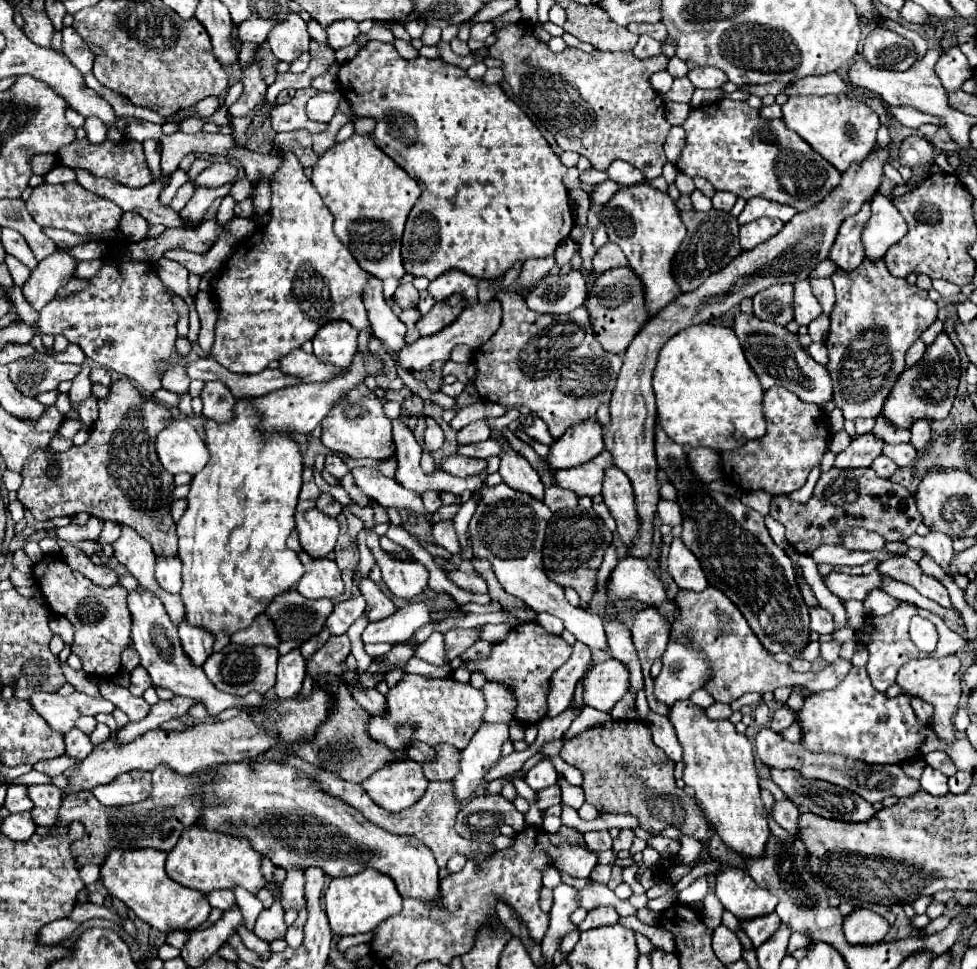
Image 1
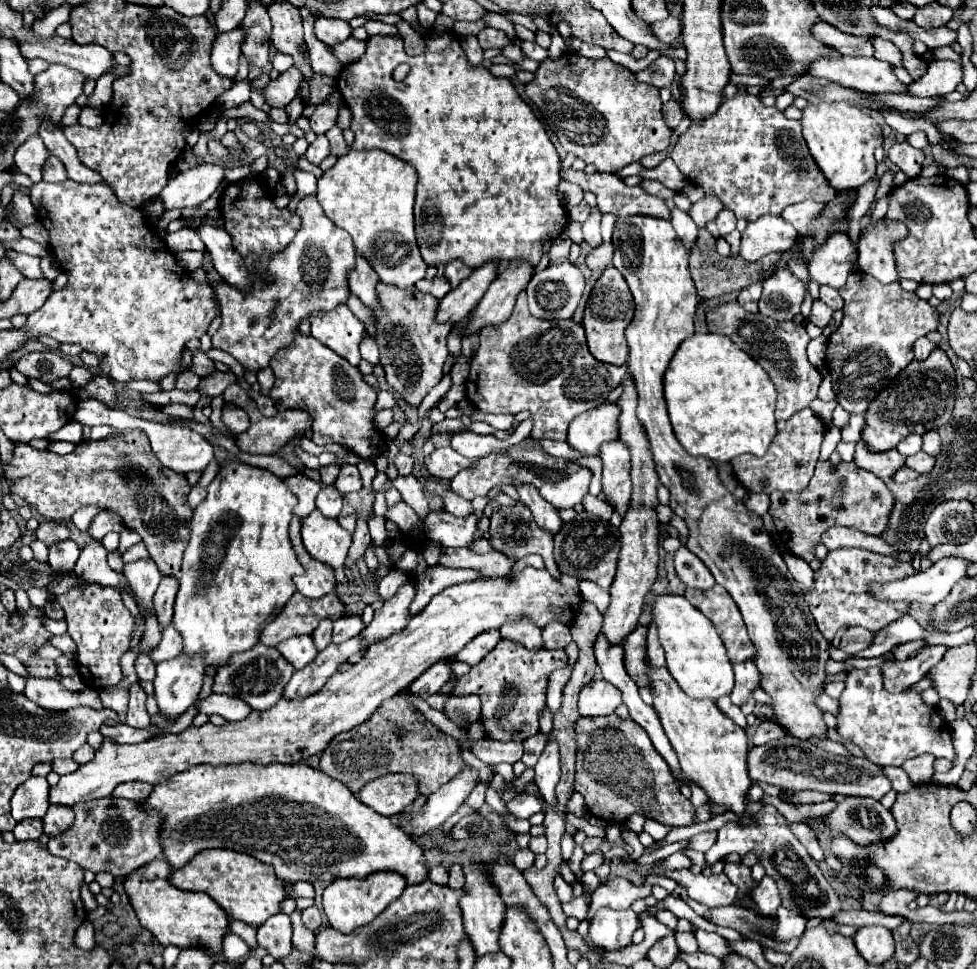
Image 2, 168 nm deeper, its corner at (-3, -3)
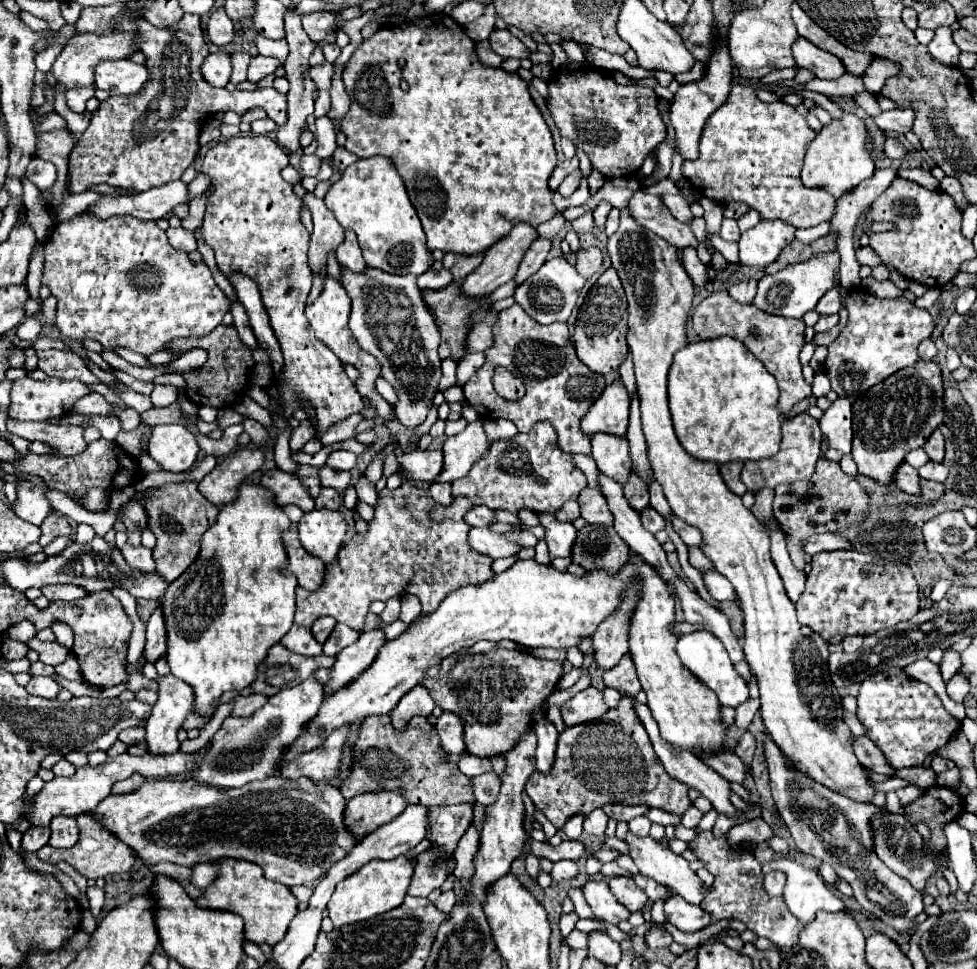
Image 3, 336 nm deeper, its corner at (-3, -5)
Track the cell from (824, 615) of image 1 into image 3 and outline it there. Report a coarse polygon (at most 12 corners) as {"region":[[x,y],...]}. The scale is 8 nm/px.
{"region":[[815,554],[797,618],[829,644],[909,620],[907,564]]}

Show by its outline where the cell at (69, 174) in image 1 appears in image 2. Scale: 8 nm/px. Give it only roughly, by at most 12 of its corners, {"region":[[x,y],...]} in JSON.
{"region":[[49,158],[43,168],[45,182],[67,180],[67,170],[59,158]]}

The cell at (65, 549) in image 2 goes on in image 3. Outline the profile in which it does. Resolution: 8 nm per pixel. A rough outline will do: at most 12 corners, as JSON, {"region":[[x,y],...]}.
{"region":[[67,536],[55,538],[43,552],[55,556],[69,544]]}

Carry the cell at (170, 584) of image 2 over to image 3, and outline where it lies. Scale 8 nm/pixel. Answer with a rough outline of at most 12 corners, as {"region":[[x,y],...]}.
{"region":[[157,608],[147,622],[145,662],[165,656],[167,636],[163,612]]}

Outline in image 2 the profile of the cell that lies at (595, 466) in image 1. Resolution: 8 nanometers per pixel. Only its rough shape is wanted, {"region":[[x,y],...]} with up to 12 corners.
{"region":[[535,444],[485,456],[453,478],[465,500],[499,482],[533,484],[551,506],[573,508],[593,472]]}

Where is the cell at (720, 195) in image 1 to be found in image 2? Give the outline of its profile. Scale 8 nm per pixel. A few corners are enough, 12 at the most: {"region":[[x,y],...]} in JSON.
{"region":[[719,212],[717,226],[723,236],[735,230],[735,214]]}

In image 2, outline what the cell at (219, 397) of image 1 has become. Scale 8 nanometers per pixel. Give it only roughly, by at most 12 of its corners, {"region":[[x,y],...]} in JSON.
{"region":[[223,404],[221,422],[241,434],[249,416],[235,404]]}

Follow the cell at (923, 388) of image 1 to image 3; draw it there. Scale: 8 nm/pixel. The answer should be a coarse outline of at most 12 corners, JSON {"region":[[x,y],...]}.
{"region":[[919,360],[853,402],[859,474],[893,486],[943,422],[943,380]]}

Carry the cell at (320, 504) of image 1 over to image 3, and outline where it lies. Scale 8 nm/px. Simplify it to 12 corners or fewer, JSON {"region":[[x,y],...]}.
{"region":[[321,488],[315,508],[339,510],[341,494]]}

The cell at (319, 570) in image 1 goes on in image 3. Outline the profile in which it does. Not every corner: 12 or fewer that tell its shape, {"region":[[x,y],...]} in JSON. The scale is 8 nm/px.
{"region":[[293,504],[281,506],[291,520],[283,532],[287,570],[301,588],[313,592],[323,584],[325,564],[297,538],[303,512]]}

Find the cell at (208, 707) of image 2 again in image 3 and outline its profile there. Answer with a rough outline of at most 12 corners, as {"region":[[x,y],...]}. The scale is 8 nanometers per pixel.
{"region":[[267,696],[233,698],[233,716],[251,716]]}

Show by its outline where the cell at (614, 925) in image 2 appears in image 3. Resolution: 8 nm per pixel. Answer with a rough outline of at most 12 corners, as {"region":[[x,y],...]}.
{"region":[[605,880],[583,886],[587,904],[597,918],[619,924],[631,916]]}

